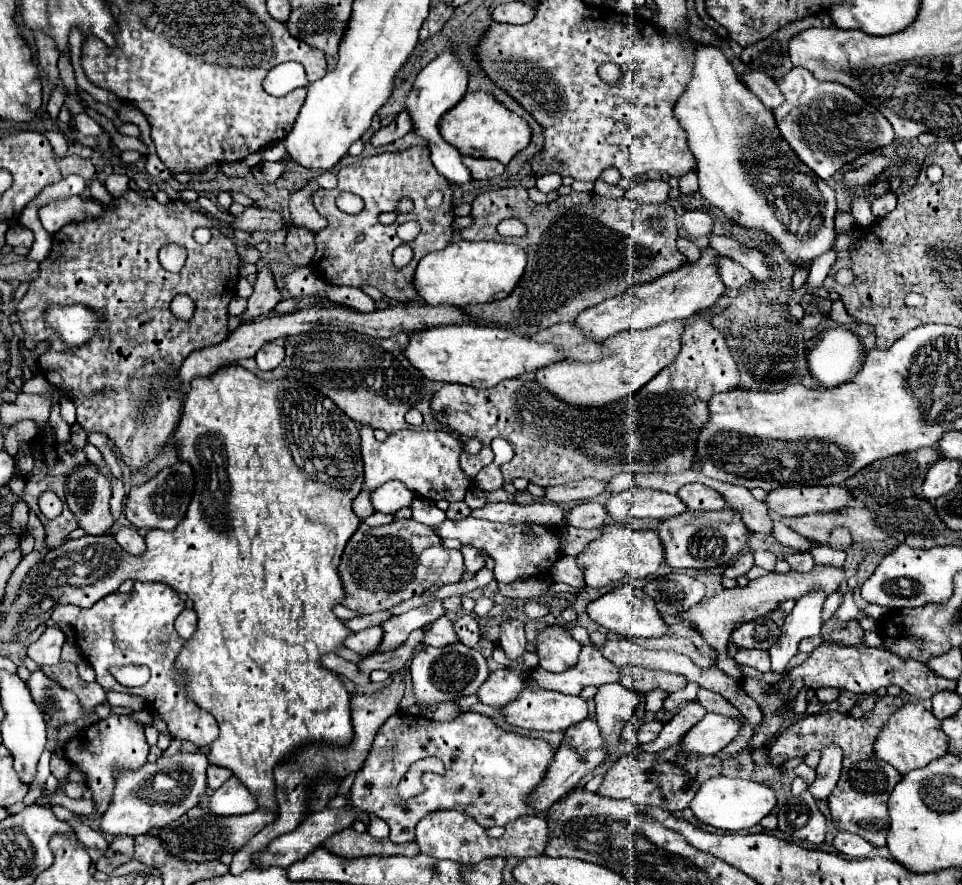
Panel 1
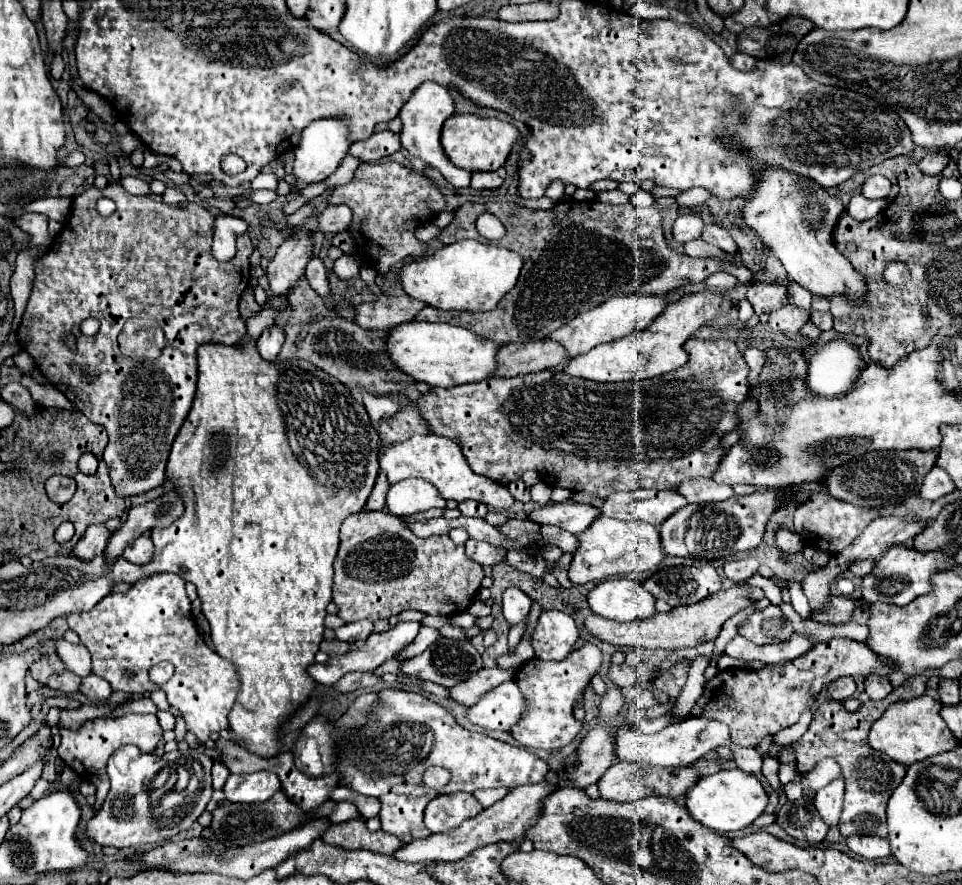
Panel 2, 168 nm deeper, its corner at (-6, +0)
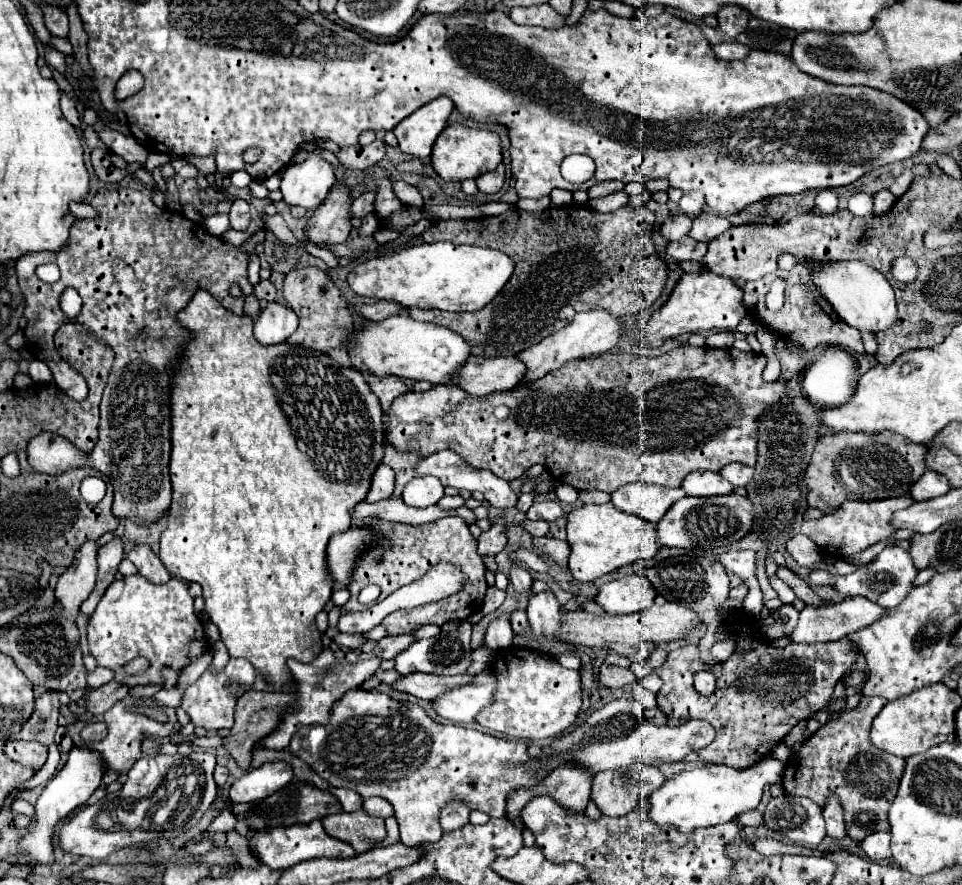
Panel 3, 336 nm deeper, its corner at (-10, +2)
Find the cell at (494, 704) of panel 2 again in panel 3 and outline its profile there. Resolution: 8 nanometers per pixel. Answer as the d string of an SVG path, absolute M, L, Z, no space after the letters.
M482 672L472 678L470 684L452 688L438 698L430 700L438 716L458 722L472 724L474 716L492 700L494 694L494 676L490 672Z

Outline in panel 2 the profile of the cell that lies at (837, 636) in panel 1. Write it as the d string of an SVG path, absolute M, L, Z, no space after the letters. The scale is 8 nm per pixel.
M830 596L830 606L828 606L828 610L826 610L826 612L818 612L818 614L814 616L814 620L822 622L822 624L830 624L830 626L846 624L846 622L850 622L852 612L854 612L854 602L852 602L850 598Z

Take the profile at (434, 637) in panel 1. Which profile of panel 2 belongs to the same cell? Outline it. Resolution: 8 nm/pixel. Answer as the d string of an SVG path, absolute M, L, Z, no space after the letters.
M422 626L422 630L418 632L418 638L416 638L402 654L398 654L398 658L412 658L412 656L418 656L418 654L422 654L430 644L434 644L438 638L440 638L440 632L438 632L436 628Z

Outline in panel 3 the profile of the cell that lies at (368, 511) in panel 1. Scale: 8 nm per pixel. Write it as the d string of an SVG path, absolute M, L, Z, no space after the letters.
M380 464L378 470L374 472L370 490L366 494L366 502L378 502L384 498L390 498L394 490L394 470L386 464Z

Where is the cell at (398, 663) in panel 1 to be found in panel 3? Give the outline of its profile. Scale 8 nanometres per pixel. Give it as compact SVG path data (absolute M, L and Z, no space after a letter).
M248 690L236 700L236 714L234 714L234 726L230 728L230 734L222 738L222 746L232 754L236 764L250 766L250 754L258 740L268 736L280 722L284 708L294 700L292 694L268 694L268 692L254 692Z

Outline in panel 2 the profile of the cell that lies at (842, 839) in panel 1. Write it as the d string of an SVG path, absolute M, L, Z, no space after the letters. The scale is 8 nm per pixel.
M850 836L846 838L848 848L866 860L876 860L876 858L886 858L890 856L890 848L888 848L888 840L884 838L876 838L876 836Z

